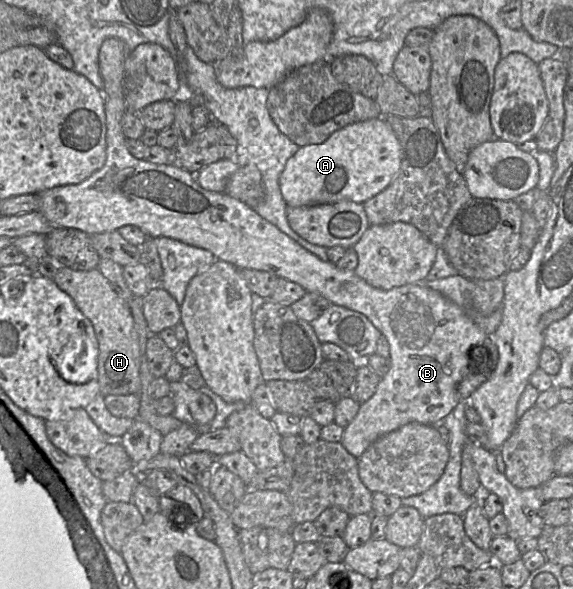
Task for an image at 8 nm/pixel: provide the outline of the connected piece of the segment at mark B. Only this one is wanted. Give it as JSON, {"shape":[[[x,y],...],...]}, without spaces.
{"shape":[[[107,38],[102,43],[102,45],[100,47],[100,50],[99,50],[99,56],[98,56],[98,58],[99,58],[99,72],[100,72],[100,75],[101,75],[101,77],[103,79],[103,83],[104,83],[104,88],[103,88],[102,93],[103,93],[103,95],[105,97],[105,116],[106,116],[106,160],[105,160],[104,165],[102,166],[102,168],[95,171],[92,175],[90,175],[88,178],[86,178],[84,181],[82,181],[82,182],[80,182],[78,184],[68,184],[68,185],[63,185],[63,186],[56,186],[56,187],[44,190],[43,192],[41,192],[39,194],[30,194],[30,195],[38,195],[39,196],[38,211],[33,211],[33,212],[39,212],[46,219],[46,221],[52,226],[59,226],[59,227],[78,229],[78,230],[80,230],[80,231],[82,231],[82,232],[84,232],[84,233],[86,233],[86,234],[88,234],[90,236],[93,235],[93,234],[98,234],[98,233],[103,233],[103,232],[117,231],[119,228],[121,228],[121,227],[123,227],[125,225],[134,225],[134,226],[137,226],[138,228],[140,228],[144,233],[146,233],[146,235],[149,238],[168,237],[168,238],[172,238],[172,239],[175,239],[175,240],[179,240],[179,241],[184,242],[184,243],[189,244],[189,245],[193,245],[193,246],[196,246],[196,247],[207,249],[207,250],[211,251],[218,259],[223,260],[225,262],[229,262],[229,263],[233,264],[234,266],[236,266],[239,269],[256,269],[256,270],[268,271],[268,272],[270,272],[272,274],[277,275],[280,278],[285,278],[287,280],[298,283],[307,292],[314,292],[314,293],[318,293],[318,294],[322,295],[323,297],[328,299],[332,304],[339,305],[339,306],[348,308],[350,310],[354,310],[354,311],[357,311],[357,312],[360,312],[360,313],[364,314],[371,321],[371,323],[381,332],[381,334],[386,337],[386,339],[387,339],[387,341],[389,343],[389,346],[390,346],[390,357],[389,357],[390,368],[389,368],[388,372],[386,373],[386,375],[384,375],[380,379],[380,382],[378,384],[378,387],[377,387],[377,390],[376,390],[375,394],[368,401],[366,401],[366,402],[364,402],[364,403],[362,403],[360,405],[359,411],[358,411],[357,415],[355,416],[355,418],[352,420],[352,422],[347,427],[344,428],[344,432],[343,432],[342,439],[341,439],[340,443],[355,458],[359,458],[366,451],[366,449],[376,439],[378,439],[380,436],[382,436],[382,435],[384,435],[386,433],[392,432],[392,431],[402,427],[405,424],[416,422],[416,423],[421,423],[421,424],[425,424],[425,425],[435,425],[441,419],[446,417],[457,406],[457,404],[461,401],[460,396],[459,396],[459,394],[457,392],[457,386],[463,380],[464,377],[468,376],[470,373],[473,372],[473,369],[474,369],[474,357],[475,357],[475,353],[477,352],[476,348],[477,348],[477,346],[482,346],[483,345],[483,343],[484,343],[484,341],[485,341],[485,339],[487,337],[486,333],[478,325],[476,325],[472,321],[472,319],[467,315],[467,313],[459,305],[457,305],[455,302],[453,302],[452,300],[450,300],[449,298],[447,298],[446,296],[444,296],[440,292],[425,286],[425,282],[415,283],[415,284],[407,284],[407,285],[403,285],[403,286],[394,287],[394,288],[389,289],[389,290],[382,290],[382,289],[375,288],[375,287],[369,285],[365,280],[360,278],[358,275],[356,275],[354,270],[342,270],[342,269],[338,268],[337,265],[335,263],[333,263],[333,262],[321,260],[319,257],[317,257],[316,255],[314,255],[313,253],[309,252],[304,247],[302,247],[299,243],[297,243],[295,240],[293,240],[287,234],[282,232],[277,226],[275,226],[274,224],[268,222],[263,217],[261,217],[253,208],[251,208],[247,204],[245,204],[245,203],[243,203],[243,202],[241,202],[241,201],[239,201],[239,200],[237,200],[235,198],[232,198],[231,196],[229,196],[225,192],[209,191],[209,190],[206,190],[206,189],[202,188],[198,184],[198,182],[196,181],[196,177],[194,176],[196,173],[191,173],[191,172],[181,168],[180,166],[165,165],[165,164],[154,164],[154,163],[151,163],[151,162],[147,161],[147,160],[137,159],[137,158],[133,157],[132,154],[128,151],[128,148],[127,148],[127,145],[126,145],[126,137],[124,136],[124,134],[122,132],[122,128],[121,128],[121,119],[122,119],[124,113],[127,111],[127,106],[126,106],[124,93],[123,93],[122,81],[123,81],[123,74],[124,74],[124,63],[125,63],[125,60],[127,59],[127,57],[129,56],[129,54],[130,54],[130,50],[129,50],[128,46],[126,45],[126,43],[124,41],[118,39],[118,38]]]}

